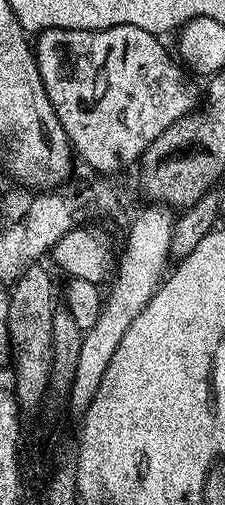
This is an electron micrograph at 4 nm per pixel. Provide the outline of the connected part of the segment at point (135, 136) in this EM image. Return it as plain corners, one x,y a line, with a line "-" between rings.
114,26
113,28
103,28
97,32
74,30
73,28
45,28
43,32
35,37
36,65
42,74
42,82
44,83
46,94
50,98
50,102
66,130
68,143
71,144
73,153
79,159
81,156
96,172
120,172
123,168
130,167
135,160
137,163
143,157
144,151
152,145
154,138
158,138
158,134
170,130
170,126
174,126
174,122
178,122
184,116
188,116
196,111
198,107
198,101
201,99
202,92
201,89
200,92
196,89
195,82
197,83
197,81
177,63
174,56
174,61
172,61
171,54
164,49
164,44
160,40
163,39
157,33
138,30
138,26

